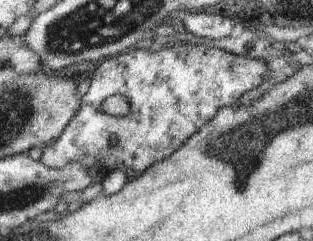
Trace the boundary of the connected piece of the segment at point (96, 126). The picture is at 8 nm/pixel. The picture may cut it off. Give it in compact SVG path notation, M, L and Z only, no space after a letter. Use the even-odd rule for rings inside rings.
M202 41L174 43L168 48L140 45L123 55L106 59L95 70L89 89L82 96L82 108L58 140L40 148L39 161L52 169L63 168L71 162L84 163L86 168L96 168L96 164L102 164L105 175L114 169L121 170L127 183L142 176L152 164L162 162L166 156L180 148L182 142L188 140L188 136L196 134L196 130L216 114L218 108L236 106L240 96L264 82L266 76L268 68L261 60L236 56L222 47L212 47ZM112 94L124 96L129 106L127 114L118 117L102 110L102 102Z

